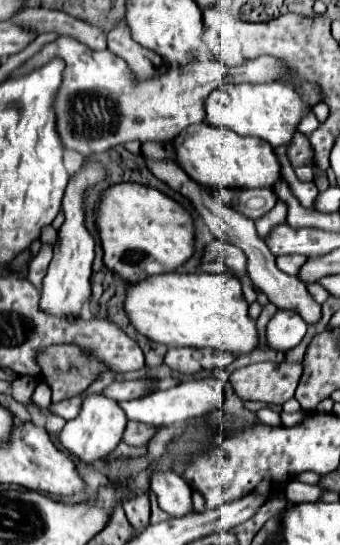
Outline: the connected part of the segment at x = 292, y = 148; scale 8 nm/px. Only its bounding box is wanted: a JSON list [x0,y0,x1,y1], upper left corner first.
[287,131,313,167]

